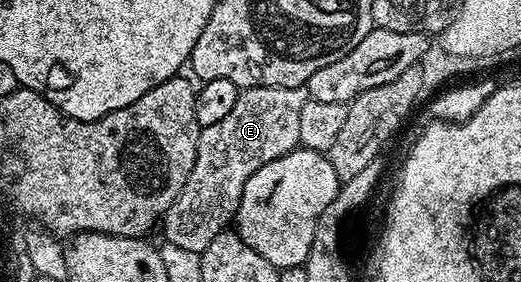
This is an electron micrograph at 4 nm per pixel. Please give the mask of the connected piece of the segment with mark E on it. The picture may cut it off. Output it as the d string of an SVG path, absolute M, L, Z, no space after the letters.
M305 87L301 88L248 88L239 91L236 106L216 126L208 126L198 133L198 153L192 166L192 174L188 182L180 190L176 202L166 211L160 224L165 243L181 246L184 250L192 250L201 254L208 242L216 238L216 234L227 231L226 224L235 219L240 206L240 198L244 194L244 186L260 166L294 151L300 145L300 109L308 98Z

